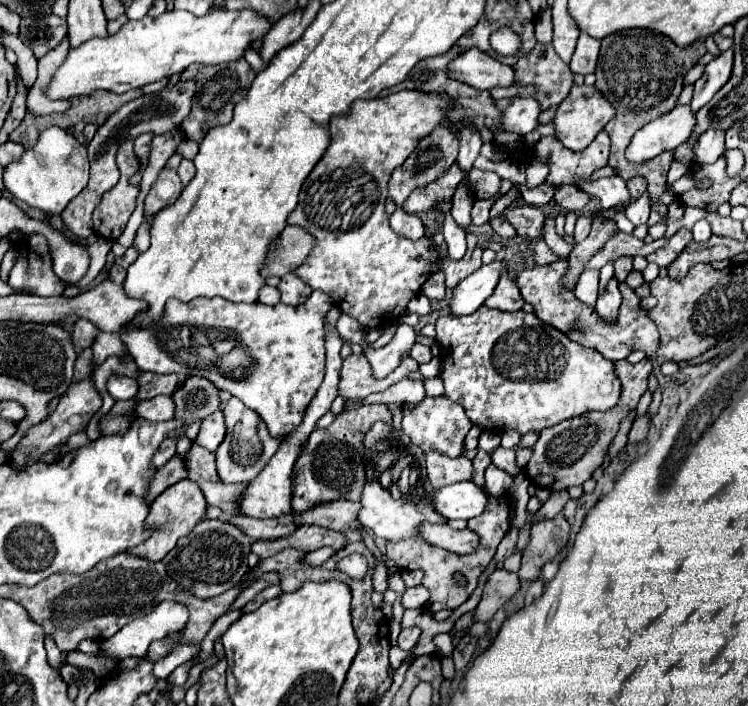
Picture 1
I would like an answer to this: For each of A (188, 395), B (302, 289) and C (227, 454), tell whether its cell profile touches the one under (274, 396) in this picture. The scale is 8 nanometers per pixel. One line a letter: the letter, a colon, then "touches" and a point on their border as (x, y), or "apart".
A: touches (206, 379)
B: touches (297, 305)
C: touches (259, 416)

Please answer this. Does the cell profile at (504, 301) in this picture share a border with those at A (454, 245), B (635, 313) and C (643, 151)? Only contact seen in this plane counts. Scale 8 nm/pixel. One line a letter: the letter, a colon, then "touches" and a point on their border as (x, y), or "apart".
A: apart
B: touches (518, 289)
C: apart

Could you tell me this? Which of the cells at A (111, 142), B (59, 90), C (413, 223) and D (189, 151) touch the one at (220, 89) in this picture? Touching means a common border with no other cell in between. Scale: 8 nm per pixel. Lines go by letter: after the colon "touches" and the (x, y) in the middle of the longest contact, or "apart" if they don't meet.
A: touches (191, 99)
B: touches (212, 65)
C: apart
D: touches (191, 140)

